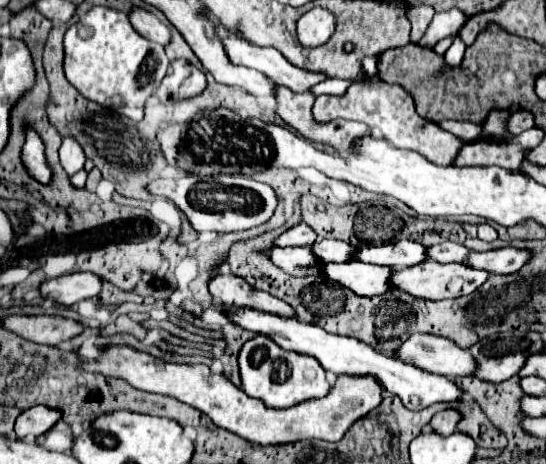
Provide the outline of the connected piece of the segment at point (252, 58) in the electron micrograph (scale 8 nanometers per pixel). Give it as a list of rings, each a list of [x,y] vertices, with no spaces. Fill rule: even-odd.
[[[223,24],[217,26],[217,34],[221,36],[233,64],[259,70],[267,78],[271,78],[277,86],[287,86],[295,92],[307,92],[311,86],[327,80],[325,74],[293,74],[293,70],[287,70],[287,68],[293,68],[291,64],[277,62],[277,50],[259,48],[239,38],[235,32],[227,30]]]

